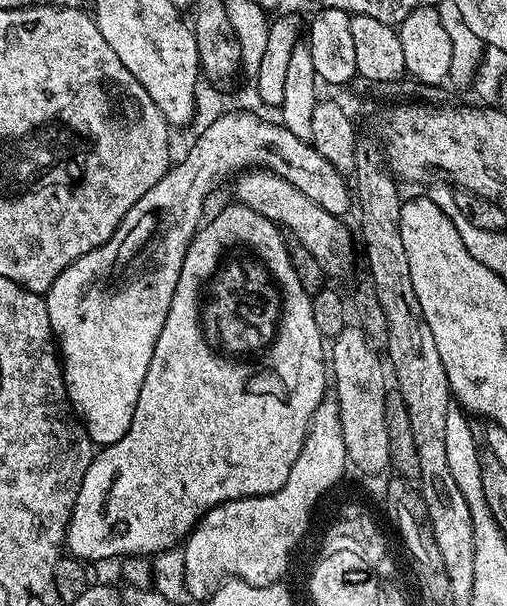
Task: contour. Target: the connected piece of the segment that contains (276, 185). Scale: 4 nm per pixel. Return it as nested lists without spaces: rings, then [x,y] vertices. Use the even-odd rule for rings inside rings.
[[[248,169],[240,172],[234,181],[234,200],[257,211],[257,215],[265,215],[265,219],[274,221],[288,234],[291,232],[296,237],[294,240],[317,259],[328,278],[339,277],[350,271],[351,256],[357,253],[356,246],[355,249],[351,246],[350,231],[330,213],[327,205],[313,203],[313,199],[309,199],[305,191],[297,191],[297,187],[289,183],[289,179],[281,179],[281,175],[277,175],[272,169]]]

